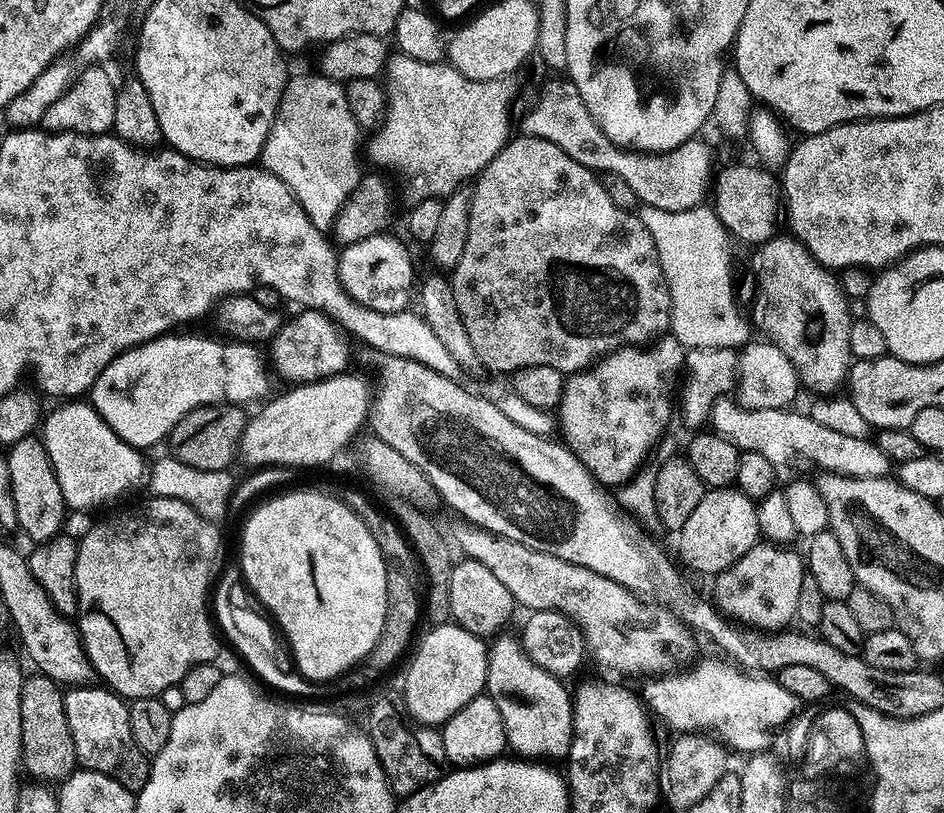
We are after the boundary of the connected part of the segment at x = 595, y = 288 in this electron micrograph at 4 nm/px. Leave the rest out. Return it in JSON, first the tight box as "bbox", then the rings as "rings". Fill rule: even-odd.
{"bbox":[450,134,672,374],"rings":[[[523,134],[517,137],[517,140],[516,137],[509,139],[504,149],[475,177],[476,188],[471,191],[472,206],[466,246],[450,272],[454,299],[461,314],[462,325],[466,328],[473,357],[477,361],[480,359],[492,372],[515,374],[525,368],[548,366],[563,374],[575,374],[592,368],[619,348],[644,346],[664,336],[672,323],[670,290],[662,274],[654,238],[650,238],[650,230],[646,230],[639,215],[614,206],[610,194],[606,194],[603,179],[586,166],[579,165],[552,142]]]}

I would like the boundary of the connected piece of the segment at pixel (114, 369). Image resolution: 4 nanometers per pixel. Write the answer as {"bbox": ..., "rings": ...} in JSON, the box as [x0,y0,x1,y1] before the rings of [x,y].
{"bbox":[90,330,273,450],"rings":[[[176,330],[171,334],[155,336],[154,339],[147,340],[145,344],[140,344],[136,348],[128,348],[121,356],[114,358],[114,362],[110,362],[110,366],[106,366],[106,370],[102,370],[102,374],[98,374],[98,378],[94,382],[94,386],[90,393],[91,405],[95,408],[97,414],[119,434],[121,439],[125,440],[126,443],[132,445],[134,448],[145,450],[145,448],[154,447],[159,440],[167,441],[169,437],[171,437],[174,426],[178,426],[178,422],[182,422],[182,418],[186,418],[186,414],[190,414],[195,408],[208,408],[211,404],[249,406],[248,404],[254,403],[255,400],[261,399],[260,401],[263,401],[265,397],[273,391],[273,389],[271,390],[272,384],[268,381],[268,368],[264,365],[264,356],[256,349],[259,347],[257,347],[255,343],[249,342],[244,338],[235,338],[236,340],[219,340],[216,336],[199,336],[196,332],[188,331],[192,330]]]}

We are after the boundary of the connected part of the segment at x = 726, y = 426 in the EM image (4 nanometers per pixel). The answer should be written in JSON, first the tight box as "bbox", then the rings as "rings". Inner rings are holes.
{"bbox":[708,396,892,479],"rings":[[[723,396],[713,404],[708,422],[713,431],[719,433],[720,436],[726,437],[736,448],[743,452],[765,455],[771,464],[777,468],[810,462],[826,470],[825,473],[841,475],[845,479],[850,477],[882,477],[889,475],[892,463],[882,453],[882,450],[878,449],[873,439],[869,437],[854,438],[854,436],[846,436],[846,434],[830,430],[830,428],[818,424],[818,422],[803,411],[802,413],[792,411],[793,409],[790,408],[771,408],[770,410],[746,408],[742,407],[739,401],[736,401],[733,397]]]}

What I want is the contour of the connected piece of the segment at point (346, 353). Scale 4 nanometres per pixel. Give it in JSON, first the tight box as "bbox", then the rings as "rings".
{"bbox":[271,308,353,382],"rings":[[[305,308],[297,313],[289,324],[279,325],[271,341],[277,362],[284,364],[292,382],[324,380],[328,376],[338,376],[341,372],[349,371],[348,359],[352,356],[353,345],[348,333],[324,312]]]}

